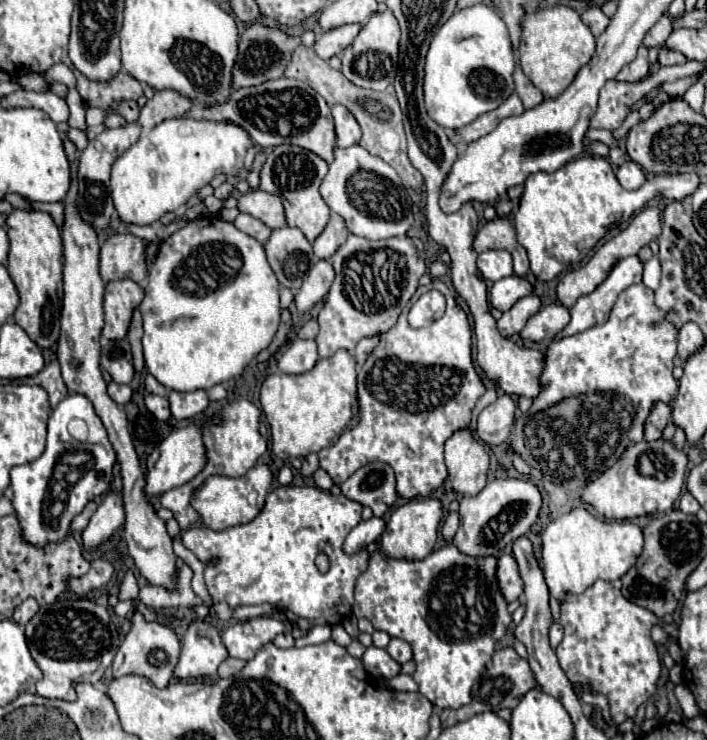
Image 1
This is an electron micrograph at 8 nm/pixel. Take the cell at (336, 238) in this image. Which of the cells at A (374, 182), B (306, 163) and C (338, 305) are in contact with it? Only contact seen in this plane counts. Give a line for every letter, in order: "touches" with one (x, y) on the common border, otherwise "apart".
A: touches (343, 218)
B: touches (323, 229)
C: touches (339, 247)

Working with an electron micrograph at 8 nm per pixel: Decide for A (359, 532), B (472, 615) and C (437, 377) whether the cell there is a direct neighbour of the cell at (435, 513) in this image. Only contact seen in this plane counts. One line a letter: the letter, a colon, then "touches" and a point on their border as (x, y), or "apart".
A: touches (383, 530)
B: touches (407, 559)
C: touches (418, 497)

